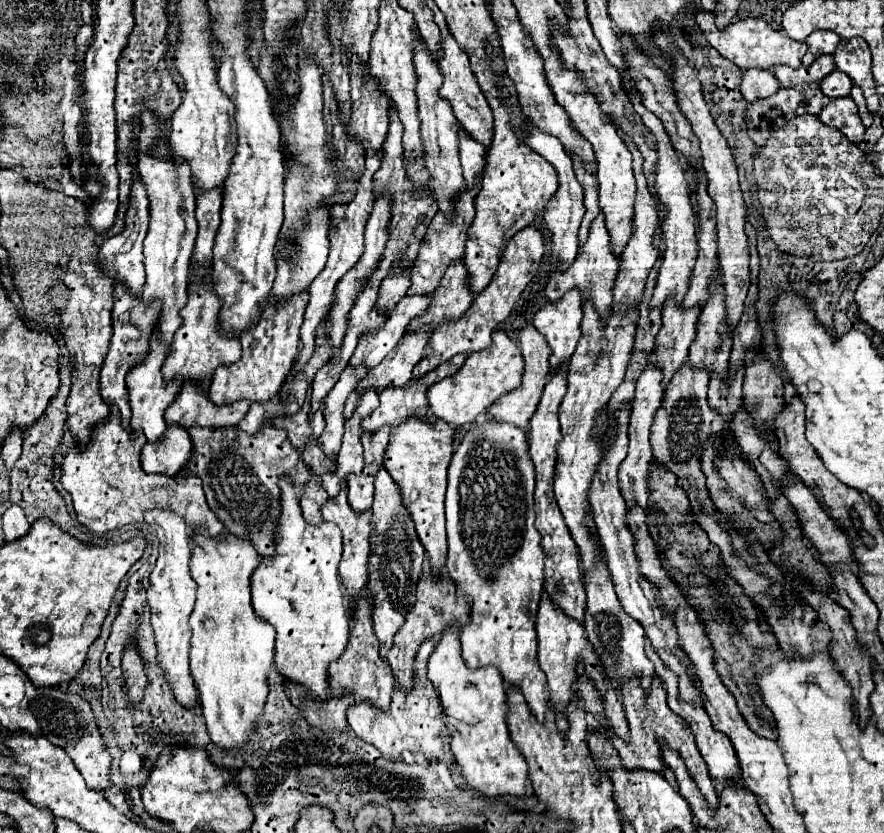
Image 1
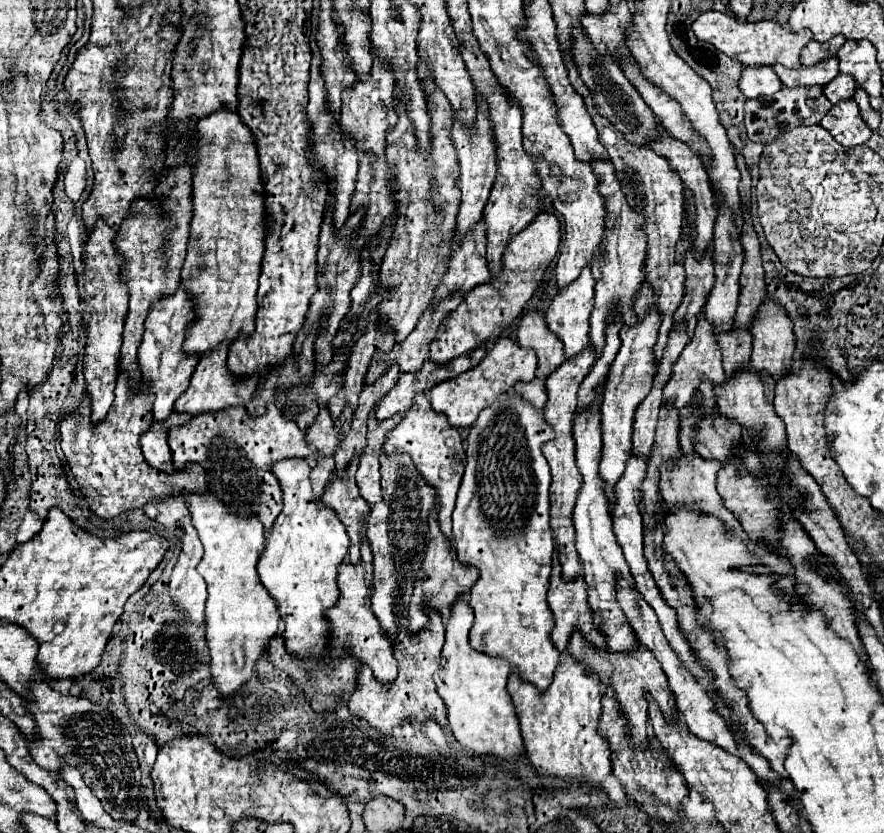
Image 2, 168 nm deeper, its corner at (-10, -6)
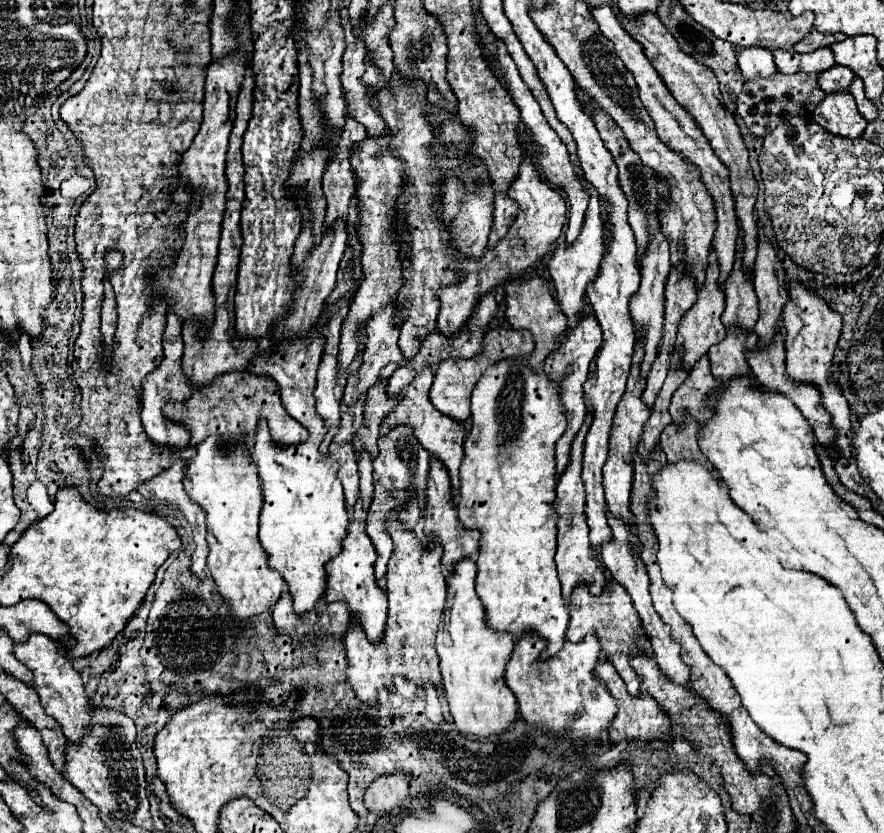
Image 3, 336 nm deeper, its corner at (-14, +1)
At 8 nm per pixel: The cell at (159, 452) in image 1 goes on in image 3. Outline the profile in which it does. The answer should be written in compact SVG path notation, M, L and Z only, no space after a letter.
M168 310L166 314L166 330L164 330L164 360L162 364L150 372L144 382L142 382L142 424L146 428L146 434L150 436L150 440L154 440L156 444L166 444L172 448L186 448L190 442L190 432L182 426L176 424L172 420L168 420L162 414L162 406L172 400L172 402L182 402L190 396L190 380L184 376L182 372L182 350L184 350L184 342L182 342L182 318L176 316L172 310Z

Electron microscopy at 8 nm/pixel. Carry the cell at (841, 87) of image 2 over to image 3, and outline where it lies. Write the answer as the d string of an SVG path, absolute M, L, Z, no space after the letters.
M832 66L826 72L822 72L818 76L818 86L830 94L830 92L838 92L838 90L846 90L850 86L850 80L854 78L854 74L850 72L850 68L846 66Z

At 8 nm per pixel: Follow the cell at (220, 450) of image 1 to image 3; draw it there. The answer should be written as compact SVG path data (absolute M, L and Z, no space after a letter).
M246 370L238 372L226 372L222 376L216 376L210 384L194 388L192 396L184 402L168 402L162 412L166 418L186 426L192 434L190 444L196 446L206 436L218 434L222 440L240 440L244 438L246 446L252 446L258 420L264 416L270 426L270 434L280 444L300 444L308 438L308 430L296 422L286 408L280 402L280 388L278 384L268 376L256 376Z

